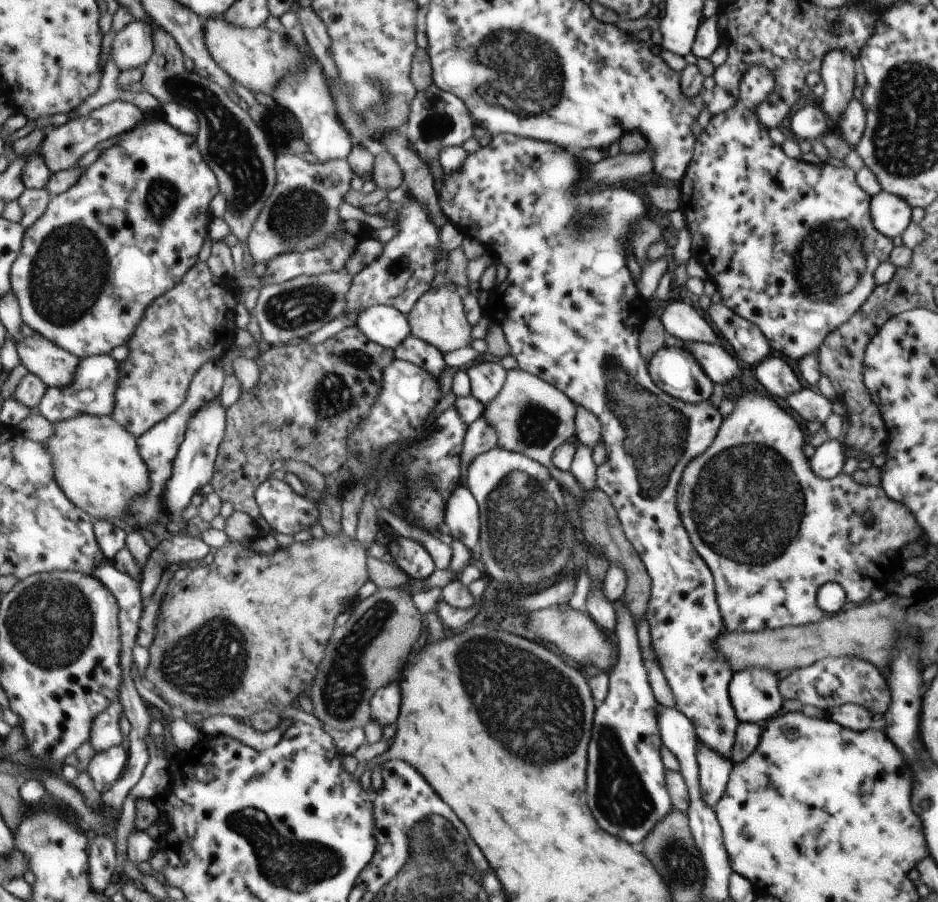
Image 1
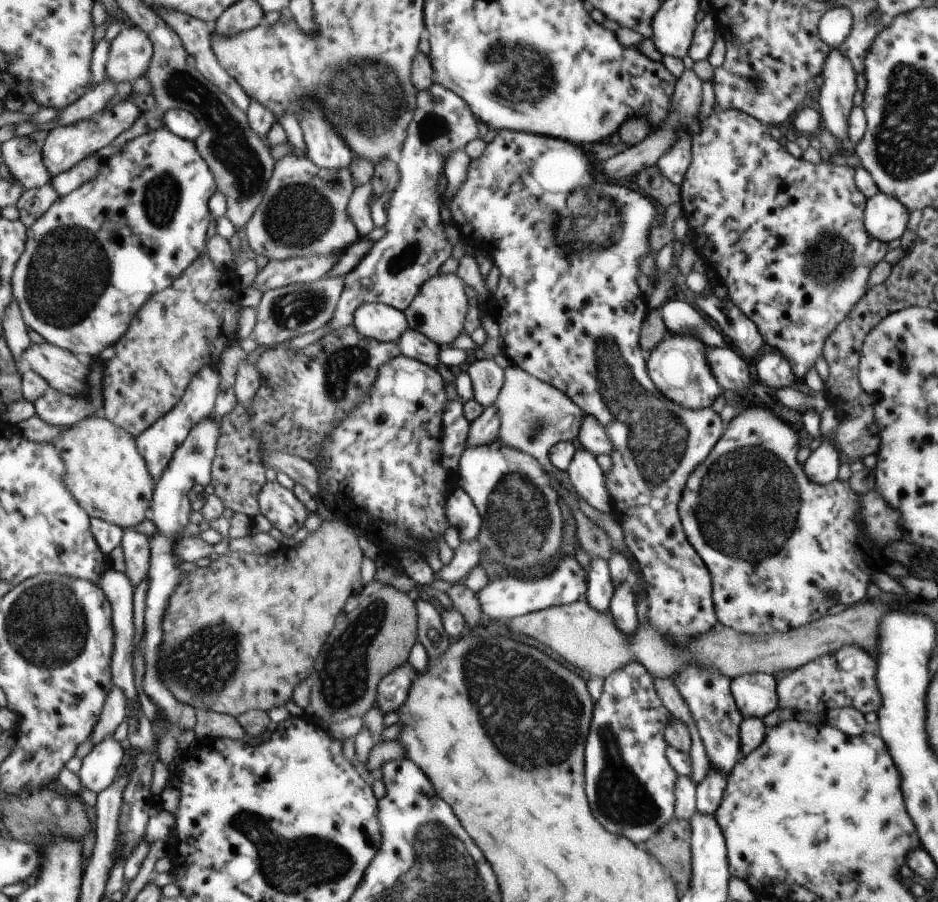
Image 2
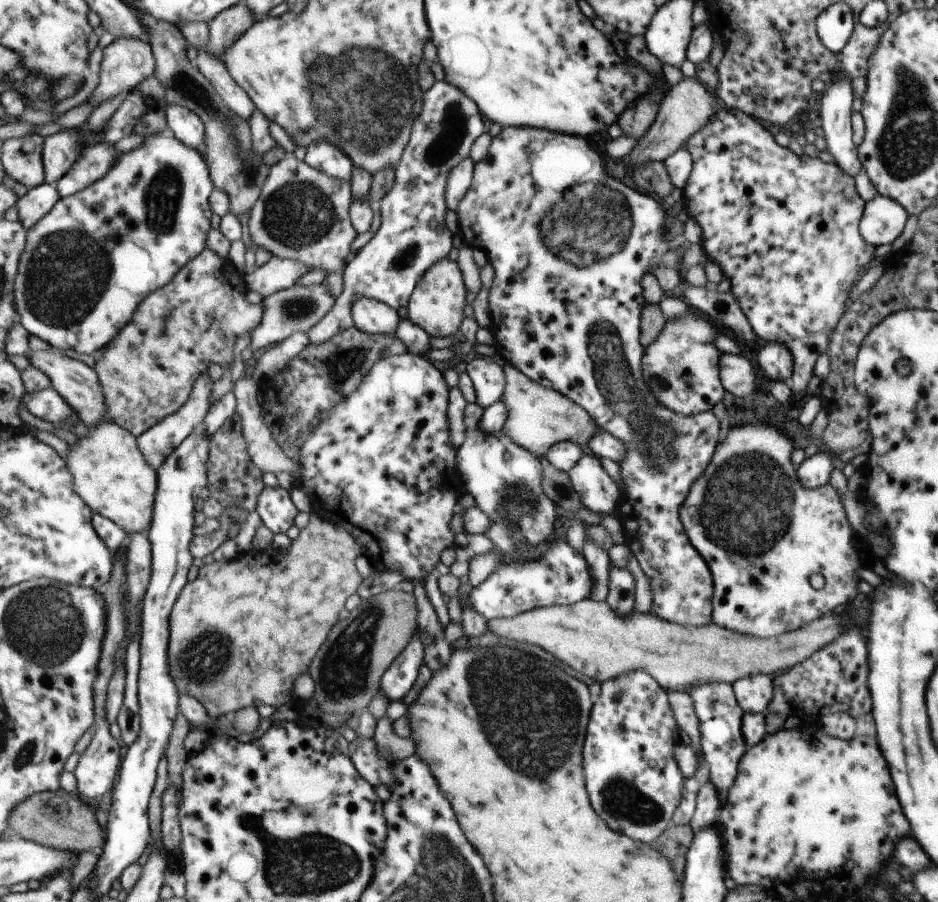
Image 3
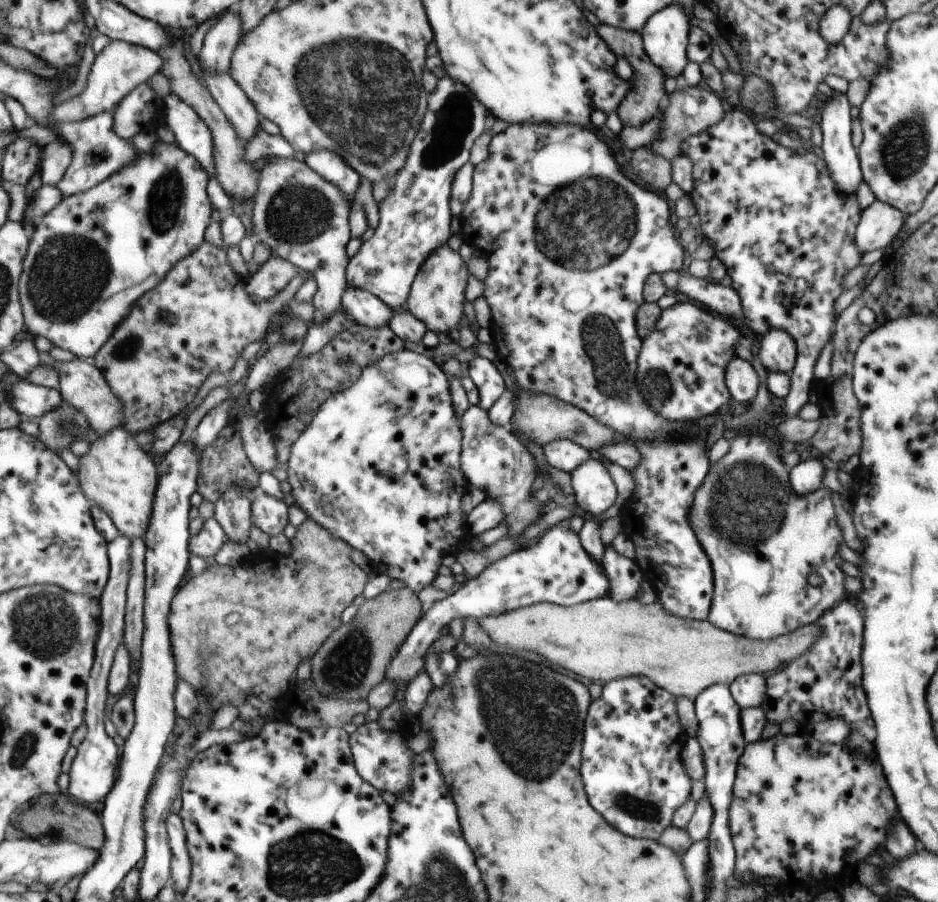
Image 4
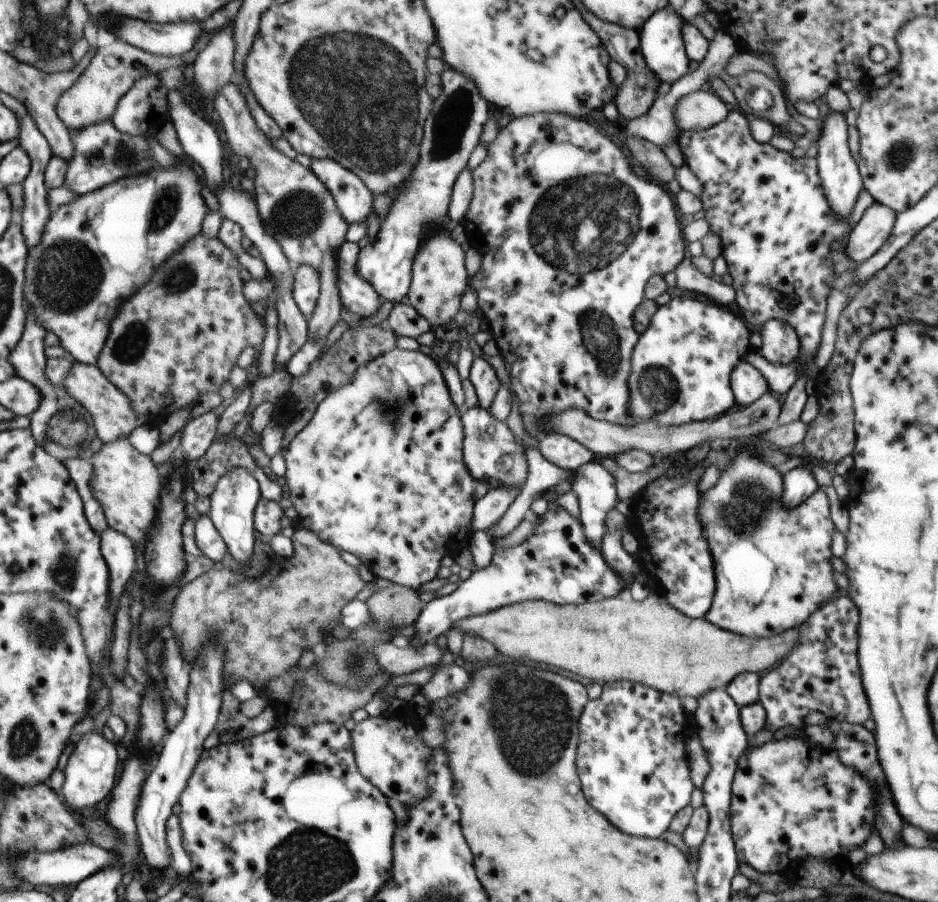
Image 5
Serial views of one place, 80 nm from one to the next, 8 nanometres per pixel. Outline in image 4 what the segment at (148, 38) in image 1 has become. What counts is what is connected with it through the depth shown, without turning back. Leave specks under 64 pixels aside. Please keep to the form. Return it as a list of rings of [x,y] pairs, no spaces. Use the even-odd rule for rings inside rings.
[[[114,40],[96,55],[83,92],[53,107],[48,123],[79,122],[103,111],[114,111],[134,88],[155,76],[163,66],[164,58],[158,52],[146,46]]]

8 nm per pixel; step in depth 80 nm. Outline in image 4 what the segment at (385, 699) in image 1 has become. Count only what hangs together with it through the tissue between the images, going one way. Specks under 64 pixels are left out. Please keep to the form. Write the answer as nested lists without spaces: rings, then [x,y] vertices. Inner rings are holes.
[[[553,525],[544,534],[541,534],[533,544],[529,544],[527,548],[520,548],[499,560],[492,561],[474,579],[467,579],[466,582],[461,584],[457,591],[443,598],[443,600],[435,601],[425,607],[425,615],[420,616],[419,622],[415,624],[411,633],[400,644],[399,650],[395,652],[395,656],[388,664],[385,679],[391,680],[393,684],[398,685],[397,689],[405,687],[407,682],[418,674],[417,671],[424,668],[424,655],[430,648],[431,643],[440,636],[441,628],[455,617],[461,617],[463,620],[467,617],[480,619],[493,615],[502,615],[507,611],[535,603],[555,603],[556,605],[568,607],[607,596],[608,592],[608,577],[605,576],[603,567],[585,552],[579,536],[571,532],[569,527],[559,528],[559,526]]]

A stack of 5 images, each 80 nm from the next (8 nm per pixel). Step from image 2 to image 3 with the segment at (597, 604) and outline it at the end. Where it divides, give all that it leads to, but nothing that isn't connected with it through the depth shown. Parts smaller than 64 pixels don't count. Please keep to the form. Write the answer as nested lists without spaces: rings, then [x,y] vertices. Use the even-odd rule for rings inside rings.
[[[585,536],[582,556],[588,563],[588,572],[592,578],[592,590],[589,599],[603,602],[608,593],[610,573],[608,554],[598,546],[595,546],[595,542],[589,536]]]

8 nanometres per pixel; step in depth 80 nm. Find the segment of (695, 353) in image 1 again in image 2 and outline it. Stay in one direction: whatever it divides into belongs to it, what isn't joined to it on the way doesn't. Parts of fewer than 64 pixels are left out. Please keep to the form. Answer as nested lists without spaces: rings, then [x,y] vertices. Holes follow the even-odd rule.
[[[729,345],[722,348],[705,346],[705,360],[722,389],[741,390],[749,384],[751,373],[745,359]]]

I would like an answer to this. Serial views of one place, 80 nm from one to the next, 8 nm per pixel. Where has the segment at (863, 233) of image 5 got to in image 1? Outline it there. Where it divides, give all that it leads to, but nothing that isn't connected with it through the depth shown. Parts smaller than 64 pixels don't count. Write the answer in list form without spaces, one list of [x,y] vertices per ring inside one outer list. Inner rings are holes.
[[[879,191],[871,197],[870,219],[877,230],[892,239],[900,235],[911,222],[910,206],[898,196]]]

